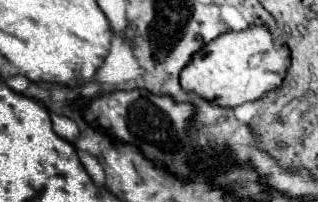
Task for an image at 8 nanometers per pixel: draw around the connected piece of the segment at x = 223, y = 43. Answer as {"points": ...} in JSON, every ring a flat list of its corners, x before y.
{"points":[[252,26,242,32,226,32,216,40,208,42,202,52,196,52,194,58,180,72,180,86,192,90,200,98,206,98,214,106,236,108,244,102,258,100,264,92,274,90,286,76,290,64,288,48,276,50,270,32,264,26]]}

